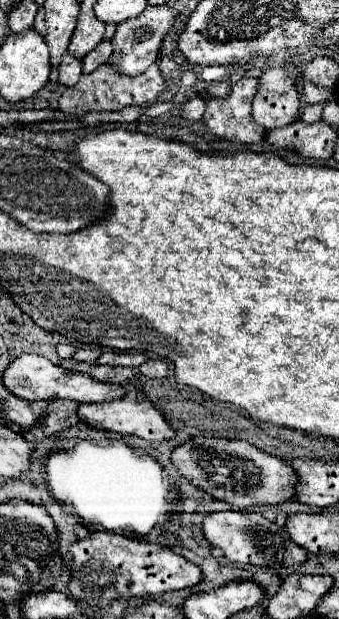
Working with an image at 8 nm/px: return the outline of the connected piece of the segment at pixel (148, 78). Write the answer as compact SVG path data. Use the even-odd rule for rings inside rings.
M159 61L153 63L143 75L137 77L127 77L119 75L115 67L109 63L103 63L103 67L97 67L91 75L81 75L75 87L69 87L63 91L59 97L59 109L63 113L73 113L73 115L85 115L89 111L119 111L123 107L147 107L159 97L159 93L165 89L165 81L159 71Z

